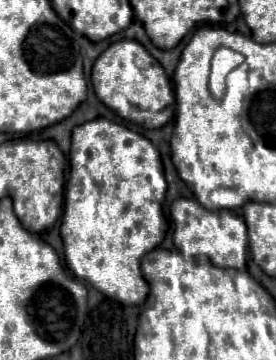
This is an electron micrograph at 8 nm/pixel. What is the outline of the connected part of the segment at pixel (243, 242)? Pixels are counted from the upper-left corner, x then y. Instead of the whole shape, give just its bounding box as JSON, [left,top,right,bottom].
[170,198,248,268]

